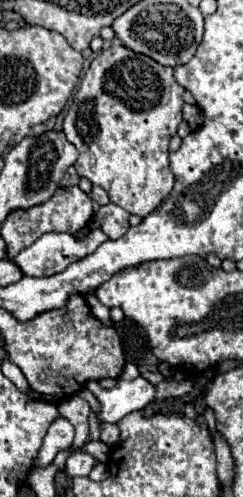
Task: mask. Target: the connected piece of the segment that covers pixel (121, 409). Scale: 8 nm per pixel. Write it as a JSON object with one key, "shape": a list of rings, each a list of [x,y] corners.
{"shape":[[[138,376],[136,380],[118,380],[118,384],[110,390],[102,388],[98,382],[86,384],[86,388],[96,396],[100,402],[98,420],[118,424],[124,416],[146,408],[154,398],[154,386]]]}

